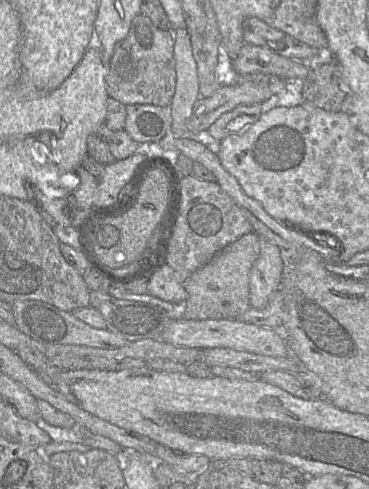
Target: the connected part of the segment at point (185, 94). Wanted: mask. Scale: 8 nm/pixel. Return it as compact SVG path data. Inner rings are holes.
M187 28L173 29L173 33L176 88L170 105L172 133L176 138L192 138L193 133L187 129L187 120L192 114L194 103L200 97L197 63Z

